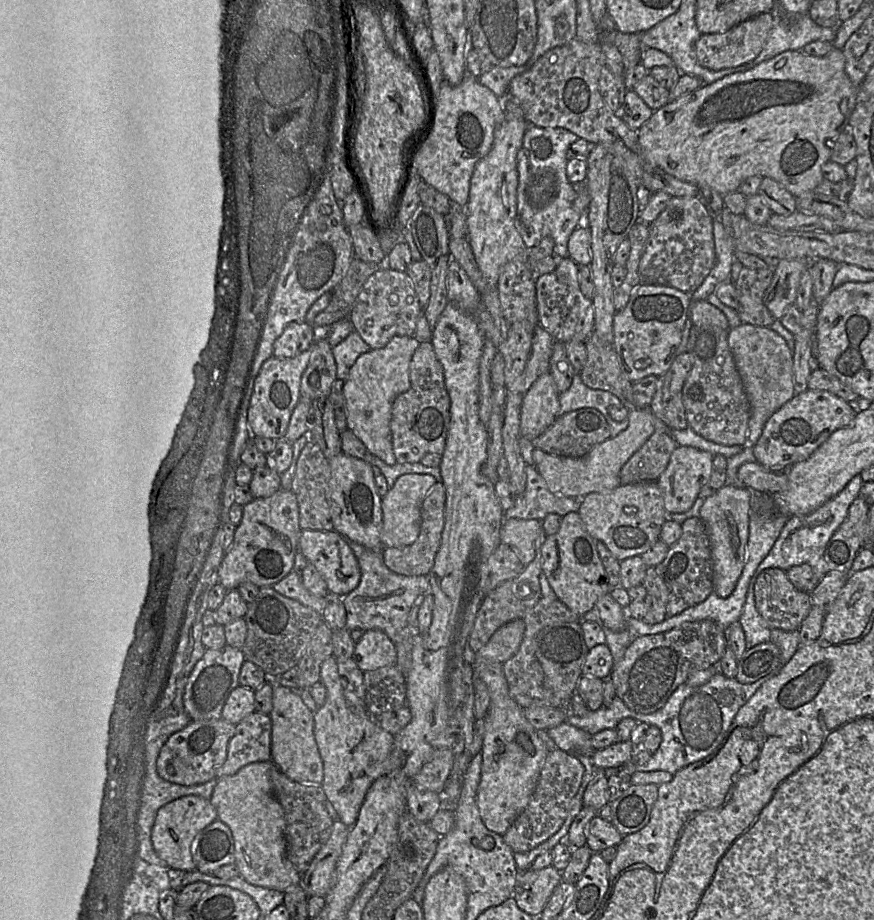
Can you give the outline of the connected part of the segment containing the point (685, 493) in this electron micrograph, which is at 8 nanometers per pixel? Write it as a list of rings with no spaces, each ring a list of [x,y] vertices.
[[[678,445],[674,449],[667,468],[656,480],[663,493],[664,507],[667,512],[684,513],[693,506],[701,488],[710,479],[713,456],[710,452],[690,446]]]

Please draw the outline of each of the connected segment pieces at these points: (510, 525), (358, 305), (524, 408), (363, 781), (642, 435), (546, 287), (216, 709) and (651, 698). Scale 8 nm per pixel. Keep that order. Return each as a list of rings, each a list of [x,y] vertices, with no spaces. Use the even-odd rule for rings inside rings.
[[[505,518],[500,529],[501,543],[514,549],[520,561],[527,566],[535,557],[535,540],[542,521]]]
[[[382,267],[364,284],[350,312],[349,319],[361,338],[371,349],[385,347],[394,336],[414,336],[423,309],[406,272]]]
[[[550,371],[540,375],[524,394],[521,405],[520,436],[532,441],[557,418],[560,392]]]
[[[327,657],[320,668],[320,682],[326,688],[324,704],[314,712],[314,737],[323,762],[323,780],[320,784],[326,799],[332,804],[340,820],[349,828],[357,821],[359,809],[372,783],[380,776],[403,766],[405,753],[394,743],[394,735],[384,730],[370,714],[356,714],[348,704],[338,673],[337,660]]]
[[[649,408],[632,409],[628,414],[629,424],[625,430],[598,444],[580,458],[556,456],[534,448],[532,451],[534,466],[545,480],[550,492],[554,494],[582,499],[593,492],[612,491],[621,485],[619,473],[623,465],[655,431],[653,415]]]
[[[570,257],[557,260],[554,271],[535,278],[538,322],[555,340],[561,342],[588,339],[594,331],[594,307],[579,286],[579,265]]]
[[[224,646],[221,649],[205,650],[189,676],[183,694],[184,709],[191,721],[221,719],[221,712],[228,696],[239,686],[238,677],[244,661],[241,648]]]
[[[710,619],[686,622],[667,632],[635,636],[623,658],[614,663],[609,675],[615,694],[634,712],[654,713],[664,707],[692,670],[718,664],[727,646],[726,630]]]

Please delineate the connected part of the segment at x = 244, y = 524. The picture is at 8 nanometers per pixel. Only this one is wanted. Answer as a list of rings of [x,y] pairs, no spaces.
[[[279,489],[269,497],[252,499],[243,505],[241,520],[234,525],[233,542],[219,567],[218,583],[228,591],[237,590],[243,582],[259,588],[279,582],[293,570],[301,531],[299,506],[291,490]]]

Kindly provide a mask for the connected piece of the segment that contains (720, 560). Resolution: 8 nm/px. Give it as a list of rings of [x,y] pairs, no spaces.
[[[725,484],[716,493],[705,498],[699,510],[699,517],[706,526],[711,544],[714,591],[721,598],[732,594],[746,562],[750,500],[749,488]]]

